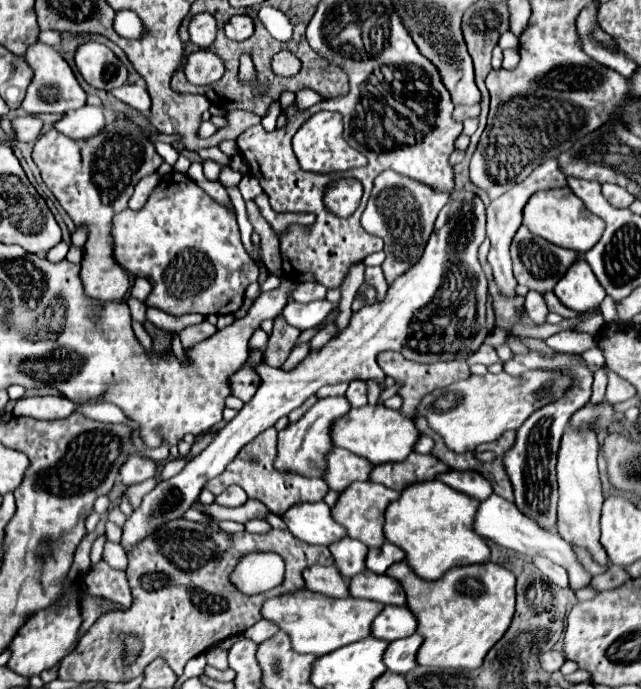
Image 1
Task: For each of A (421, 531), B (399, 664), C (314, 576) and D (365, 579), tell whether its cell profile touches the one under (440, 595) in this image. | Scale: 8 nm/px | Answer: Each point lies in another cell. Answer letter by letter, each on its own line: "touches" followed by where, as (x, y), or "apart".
A: touches (444, 573)
B: touches (419, 646)
C: apart
D: touches (400, 586)

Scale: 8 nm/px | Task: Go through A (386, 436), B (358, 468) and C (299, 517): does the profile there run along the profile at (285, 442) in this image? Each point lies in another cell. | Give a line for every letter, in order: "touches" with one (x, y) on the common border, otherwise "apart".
A: touches (333, 422)
B: touches (325, 461)
C: apart

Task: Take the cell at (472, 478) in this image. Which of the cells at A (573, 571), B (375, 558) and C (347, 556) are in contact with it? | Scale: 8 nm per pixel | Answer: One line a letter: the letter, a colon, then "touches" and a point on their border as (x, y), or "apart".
A: touches (487, 497)
B: apart
C: apart

